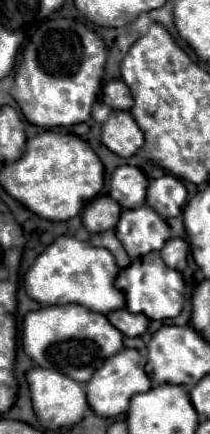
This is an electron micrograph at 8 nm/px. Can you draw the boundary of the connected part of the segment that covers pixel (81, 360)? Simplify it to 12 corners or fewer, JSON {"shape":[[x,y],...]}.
{"shape":[[81,305],[23,321],[39,367],[85,383],[123,349],[123,333]]}

